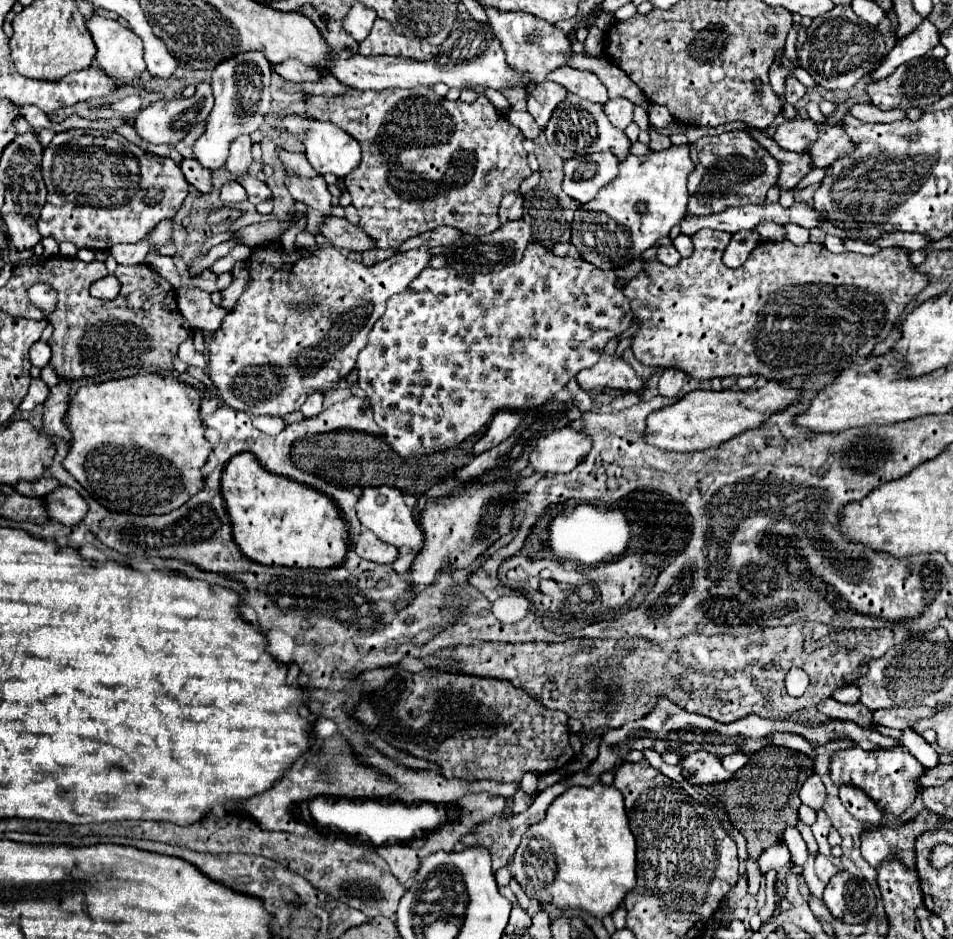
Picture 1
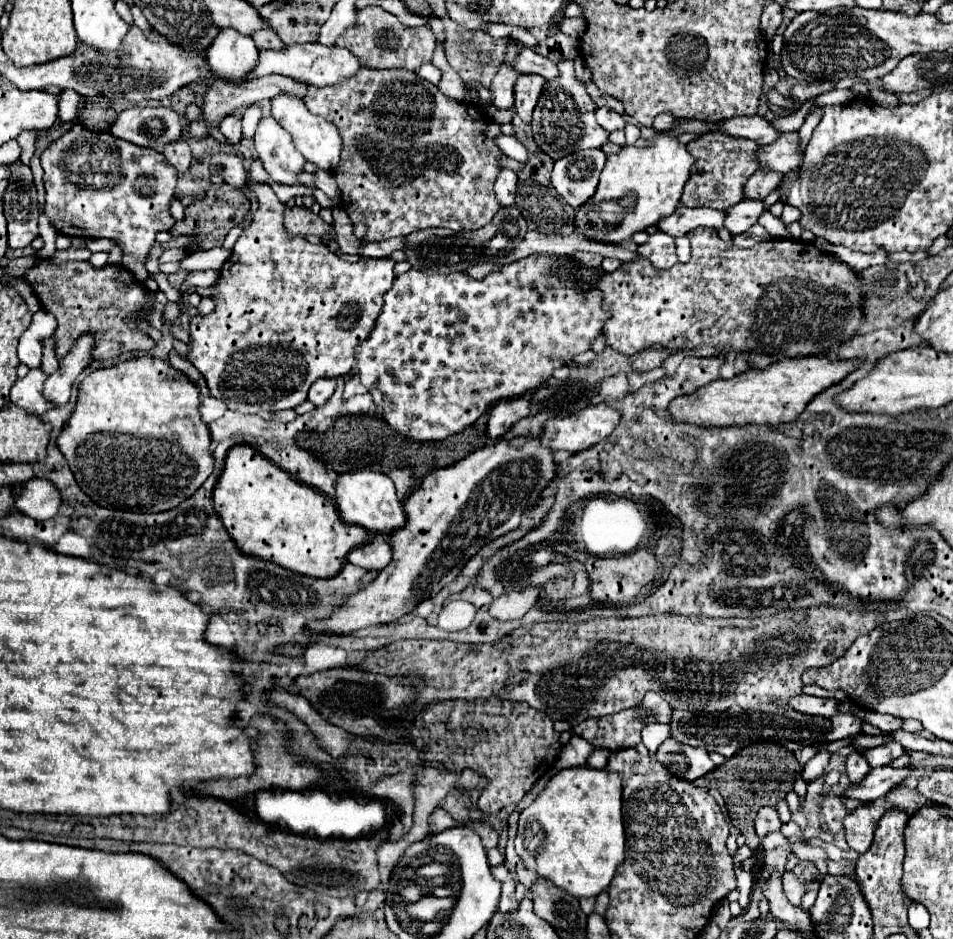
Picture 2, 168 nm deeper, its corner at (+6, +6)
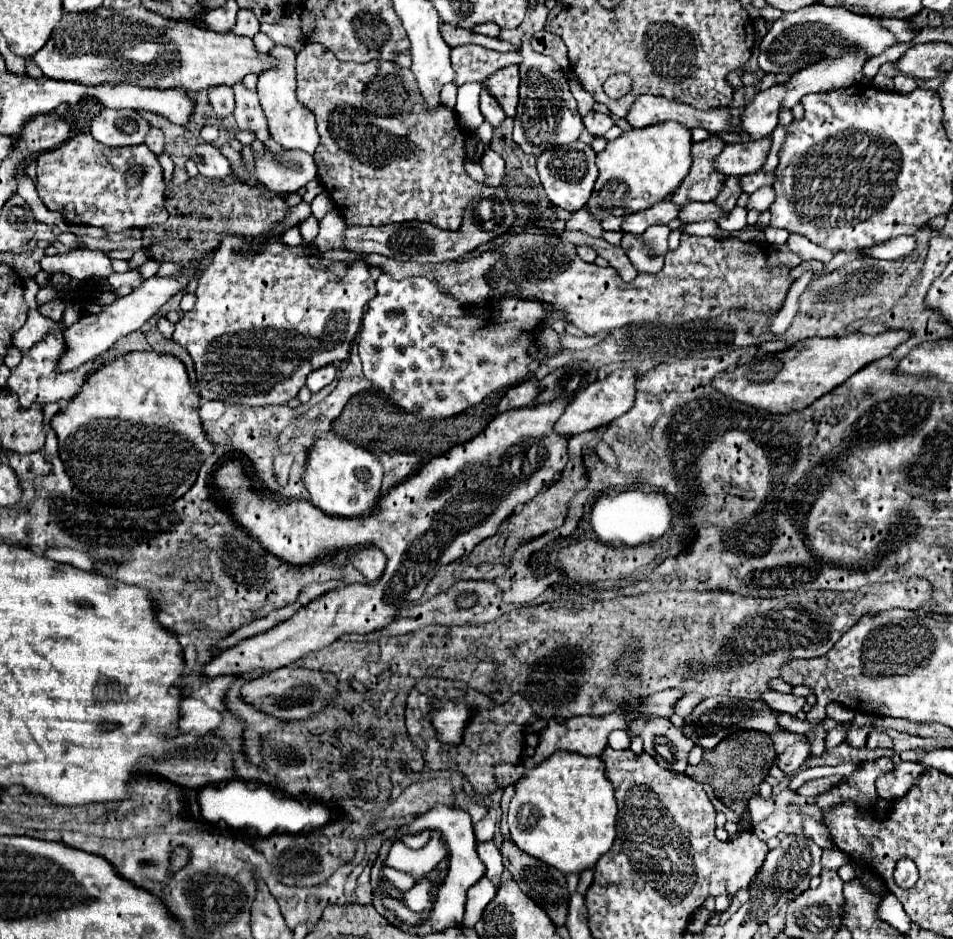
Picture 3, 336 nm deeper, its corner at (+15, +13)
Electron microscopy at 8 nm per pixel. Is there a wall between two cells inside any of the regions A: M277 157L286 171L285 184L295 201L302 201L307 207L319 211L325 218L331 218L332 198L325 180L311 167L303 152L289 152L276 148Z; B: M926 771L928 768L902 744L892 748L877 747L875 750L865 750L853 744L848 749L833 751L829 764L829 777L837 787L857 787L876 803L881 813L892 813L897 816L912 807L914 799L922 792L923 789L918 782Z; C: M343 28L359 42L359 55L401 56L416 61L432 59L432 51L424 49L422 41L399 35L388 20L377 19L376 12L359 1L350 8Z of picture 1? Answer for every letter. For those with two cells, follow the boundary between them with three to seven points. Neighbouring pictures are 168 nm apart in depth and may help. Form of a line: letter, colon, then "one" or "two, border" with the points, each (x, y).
A: two, border (286, 173), (308, 179), (317, 175), (320, 176)
B: one
C: two, border (376, 17), (369, 32), (358, 41)

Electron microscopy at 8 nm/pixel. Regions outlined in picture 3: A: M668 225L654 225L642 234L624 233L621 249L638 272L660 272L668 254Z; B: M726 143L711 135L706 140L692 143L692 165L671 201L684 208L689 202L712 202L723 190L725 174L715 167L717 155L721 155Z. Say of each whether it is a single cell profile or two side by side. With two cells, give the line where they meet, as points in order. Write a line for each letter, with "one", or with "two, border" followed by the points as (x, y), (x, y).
A: one
B: one

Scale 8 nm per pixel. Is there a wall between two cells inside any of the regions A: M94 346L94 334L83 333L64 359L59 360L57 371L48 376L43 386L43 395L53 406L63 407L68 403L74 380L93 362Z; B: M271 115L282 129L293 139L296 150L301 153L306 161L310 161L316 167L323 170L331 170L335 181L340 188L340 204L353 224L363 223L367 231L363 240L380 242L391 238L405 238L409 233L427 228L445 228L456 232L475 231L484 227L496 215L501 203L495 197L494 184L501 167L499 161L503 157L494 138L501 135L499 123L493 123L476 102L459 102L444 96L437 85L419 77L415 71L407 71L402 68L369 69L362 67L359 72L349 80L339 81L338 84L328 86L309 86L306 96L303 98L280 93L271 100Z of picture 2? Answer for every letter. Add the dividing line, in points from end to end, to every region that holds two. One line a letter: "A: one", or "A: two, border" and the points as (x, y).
A: one
B: two, border (303, 98), (311, 112), (328, 119), (337, 128), (341, 151), (336, 166), (331, 170)

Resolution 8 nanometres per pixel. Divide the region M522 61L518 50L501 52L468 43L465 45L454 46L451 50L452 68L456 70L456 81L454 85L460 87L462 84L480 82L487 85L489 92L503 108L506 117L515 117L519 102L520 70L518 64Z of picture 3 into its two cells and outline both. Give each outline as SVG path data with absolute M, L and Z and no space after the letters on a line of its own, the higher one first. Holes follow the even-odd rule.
M473 43L454 46L451 50L452 68L456 70L454 85L460 87L472 82L484 83L497 70L518 65L521 61L518 50L501 52Z
M512 65L493 74L484 84L503 108L506 117L515 117L519 102L520 70Z

